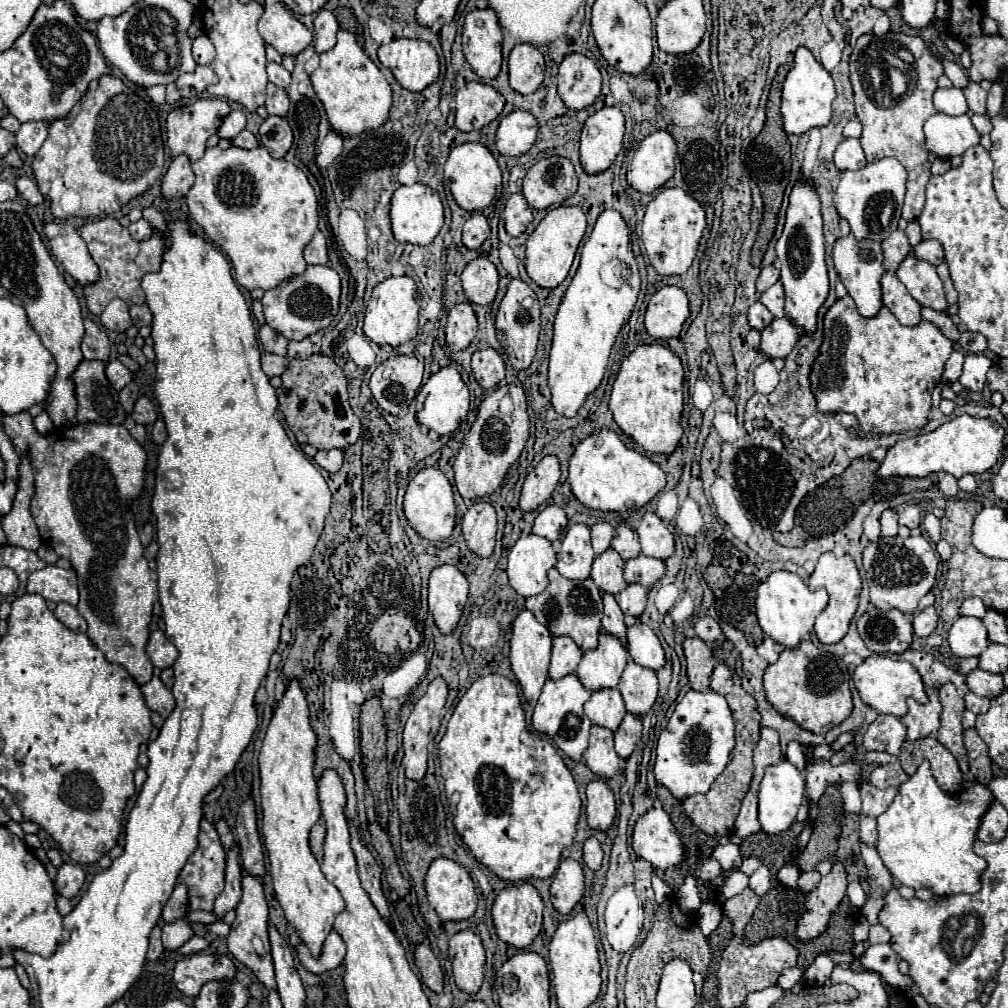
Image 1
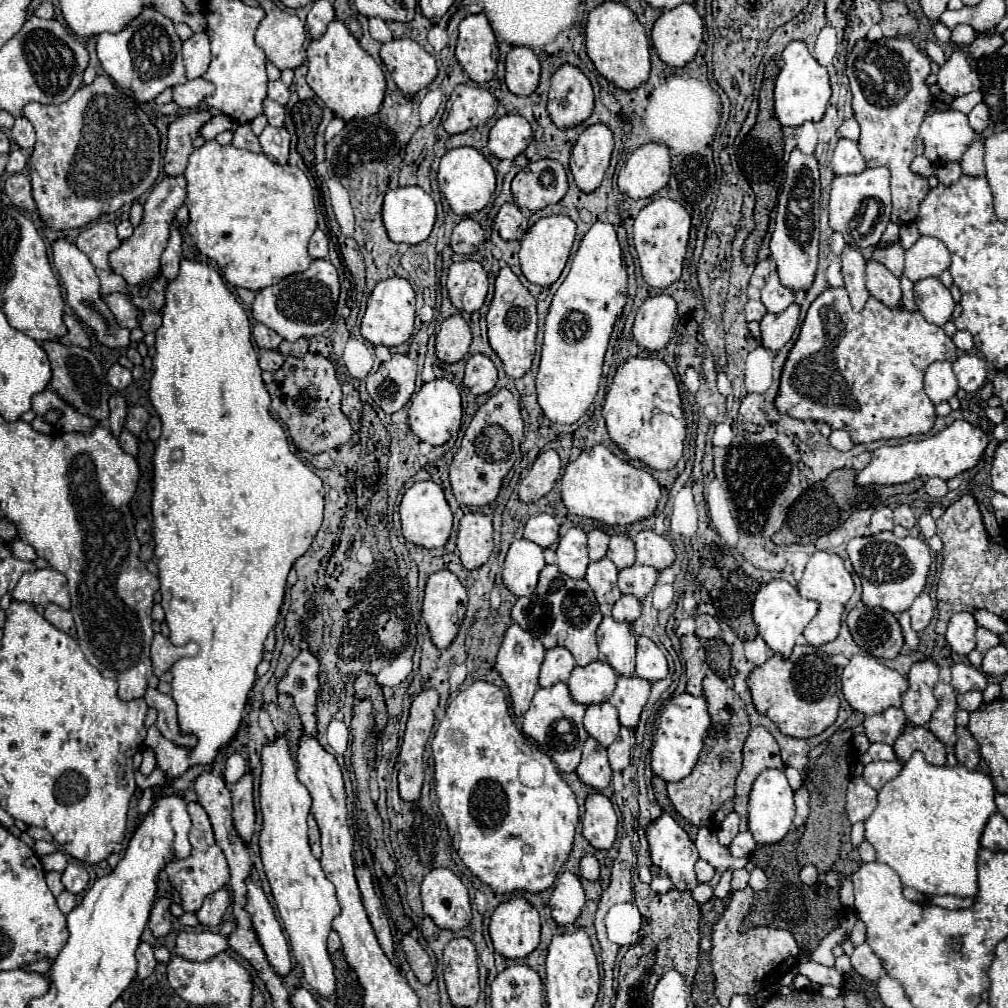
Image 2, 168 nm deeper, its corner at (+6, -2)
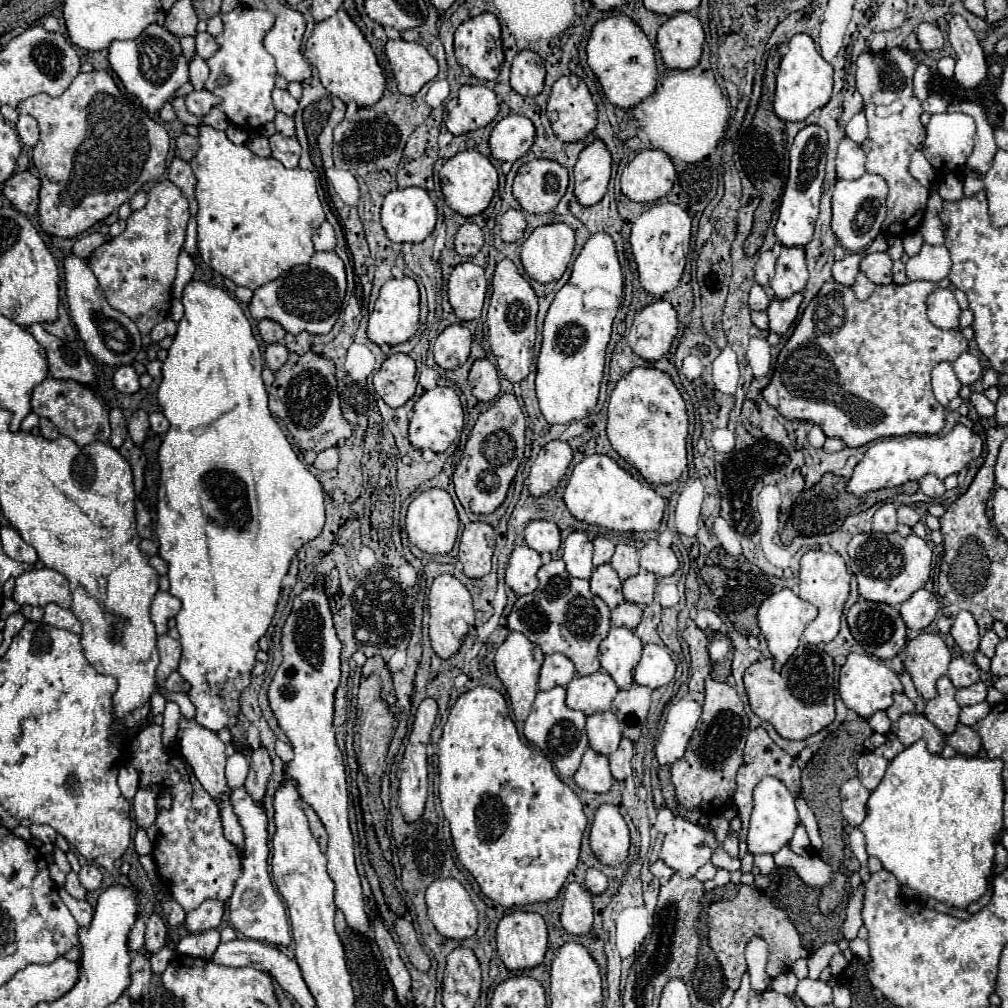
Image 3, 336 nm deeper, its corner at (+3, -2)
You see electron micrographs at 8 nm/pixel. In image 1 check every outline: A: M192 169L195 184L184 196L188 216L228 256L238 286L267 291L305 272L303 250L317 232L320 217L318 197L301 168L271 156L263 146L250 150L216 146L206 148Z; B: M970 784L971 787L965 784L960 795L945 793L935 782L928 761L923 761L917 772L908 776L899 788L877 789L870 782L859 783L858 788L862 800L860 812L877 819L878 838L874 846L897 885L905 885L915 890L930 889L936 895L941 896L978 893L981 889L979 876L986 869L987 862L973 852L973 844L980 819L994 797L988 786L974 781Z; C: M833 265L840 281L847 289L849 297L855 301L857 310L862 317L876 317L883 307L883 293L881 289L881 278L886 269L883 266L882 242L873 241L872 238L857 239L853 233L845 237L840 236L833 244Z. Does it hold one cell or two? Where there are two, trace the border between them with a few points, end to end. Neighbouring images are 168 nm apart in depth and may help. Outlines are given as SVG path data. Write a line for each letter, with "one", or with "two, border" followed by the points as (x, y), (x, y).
A: one
B: two, border (899, 788), (898, 793), (887, 808), (876, 818)
C: one

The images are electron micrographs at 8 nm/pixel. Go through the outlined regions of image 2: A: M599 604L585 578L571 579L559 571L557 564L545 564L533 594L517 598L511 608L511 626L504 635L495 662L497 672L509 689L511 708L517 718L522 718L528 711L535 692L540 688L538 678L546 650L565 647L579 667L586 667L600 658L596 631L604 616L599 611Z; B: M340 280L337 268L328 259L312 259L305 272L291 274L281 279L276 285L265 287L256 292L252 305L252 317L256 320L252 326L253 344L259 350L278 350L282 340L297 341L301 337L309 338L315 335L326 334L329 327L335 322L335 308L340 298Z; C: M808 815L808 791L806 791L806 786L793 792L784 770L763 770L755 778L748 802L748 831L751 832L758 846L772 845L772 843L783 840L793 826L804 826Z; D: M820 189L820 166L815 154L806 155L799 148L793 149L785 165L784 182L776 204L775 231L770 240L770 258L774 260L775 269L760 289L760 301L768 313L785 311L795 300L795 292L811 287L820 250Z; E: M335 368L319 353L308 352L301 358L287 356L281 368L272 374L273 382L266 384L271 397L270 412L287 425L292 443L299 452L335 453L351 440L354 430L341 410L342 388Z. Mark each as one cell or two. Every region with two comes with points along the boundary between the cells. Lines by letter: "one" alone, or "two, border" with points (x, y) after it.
A: two, border (512, 622), (516, 622), (524, 630), (532, 634), (545, 650)
B: two, border (256, 322), (266, 324), (282, 339)
C: two, border (794, 792), (793, 804), (795, 814), (792, 821), (793, 825)
D: two, border (775, 268), (780, 281), (794, 292)
E: one

